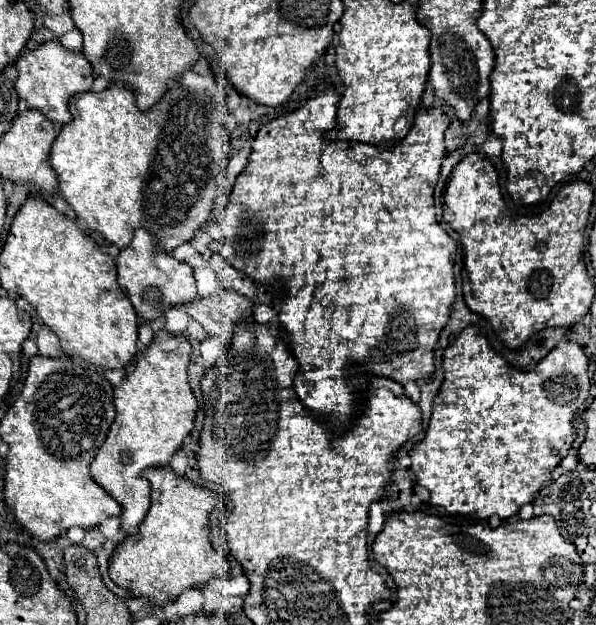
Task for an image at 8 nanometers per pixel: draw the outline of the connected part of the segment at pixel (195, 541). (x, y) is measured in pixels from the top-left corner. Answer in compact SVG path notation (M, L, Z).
M167 466L145 470L143 476L151 482L151 508L139 534L125 538L111 556L109 576L135 596L145 596L153 606L165 606L185 590L201 588L213 578L229 574L231 568L209 540L209 512L217 504L217 494L177 478Z

